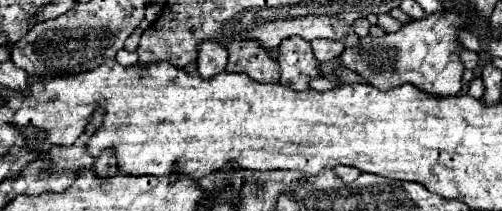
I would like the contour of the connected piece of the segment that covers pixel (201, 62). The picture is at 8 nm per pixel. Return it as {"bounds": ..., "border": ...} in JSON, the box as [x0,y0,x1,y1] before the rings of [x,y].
{"bounds":[197,40,227,80],"border":[[[205,40],[199,46],[197,72],[201,74],[201,78],[209,80],[209,78],[221,74],[225,70],[225,64],[227,64],[227,50],[223,46],[219,46],[213,40]]]}

